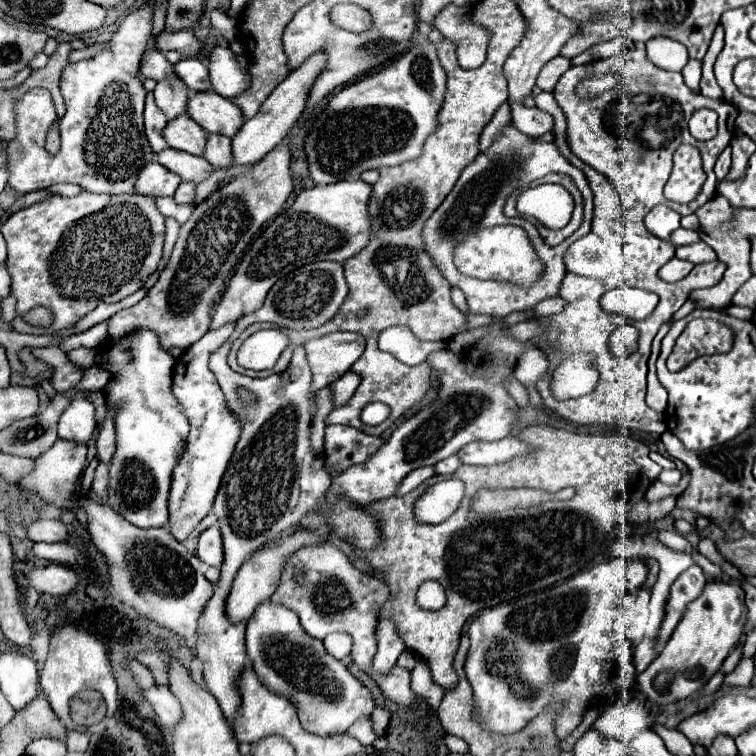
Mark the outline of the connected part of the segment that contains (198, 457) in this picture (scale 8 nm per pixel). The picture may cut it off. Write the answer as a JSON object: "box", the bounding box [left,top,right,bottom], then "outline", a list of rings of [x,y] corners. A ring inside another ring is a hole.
{"box":[168,324,242,542],"outline":[[[224,324],[218,330],[206,332],[196,344],[192,344],[176,360],[176,366],[174,366],[172,394],[176,396],[178,404],[182,406],[182,412],[188,418],[190,432],[186,436],[184,452],[172,470],[172,486],[170,486],[170,498],[168,498],[168,510],[170,510],[168,530],[176,540],[182,540],[182,542],[198,526],[198,522],[210,512],[220,480],[226,472],[226,466],[240,438],[240,428],[242,428],[240,418],[228,408],[226,398],[216,378],[212,376],[212,370],[208,368],[210,354],[228,340],[232,330],[234,330],[234,324]]]}

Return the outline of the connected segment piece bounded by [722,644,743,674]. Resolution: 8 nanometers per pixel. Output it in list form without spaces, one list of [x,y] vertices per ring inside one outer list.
[[[743,644],[735,647],[735,649],[732,650],[728,657],[724,660],[722,664],[722,670],[725,672],[725,674],[732,672],[732,670],[734,670],[734,668],[736,667],[736,664],[738,664],[738,662],[742,658],[742,646]]]

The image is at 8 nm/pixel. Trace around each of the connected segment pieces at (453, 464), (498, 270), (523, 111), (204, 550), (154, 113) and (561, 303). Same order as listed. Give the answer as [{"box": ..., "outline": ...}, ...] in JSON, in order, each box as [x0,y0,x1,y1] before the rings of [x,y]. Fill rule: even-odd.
[{"box":[434,456,462,474],"outline":[[[448,456],[446,460],[440,460],[434,468],[436,468],[436,474],[452,474],[460,464],[462,462],[458,456]]]},{"box":[454,226,544,288],"outline":[[[492,226],[470,234],[454,248],[454,264],[466,276],[480,280],[512,282],[522,288],[532,286],[544,272],[542,260],[538,258],[530,238],[520,226]]]},{"box":[508,100,552,138],"outline":[[[510,100],[508,102],[511,108],[512,122],[522,134],[538,138],[538,136],[550,132],[550,128],[552,128],[552,116],[550,114],[546,114],[538,108],[526,108],[520,102],[510,102]]]},{"box":[196,526,222,568],"outline":[[[210,526],[208,530],[204,530],[200,534],[196,556],[202,562],[216,566],[216,568],[222,564],[222,536],[220,536],[218,526]]]},{"box":[144,94,168,154],"outline":[[[146,94],[146,108],[144,108],[144,128],[146,128],[146,138],[152,146],[152,152],[158,154],[168,148],[168,142],[162,136],[162,130],[166,126],[166,116],[162,116],[162,110],[156,106],[154,96]]]},{"box":[536,296,566,316],"outline":[[[560,296],[558,298],[546,298],[542,300],[540,304],[536,304],[536,316],[552,316],[552,314],[558,314],[562,312],[566,306],[566,300],[562,300]]]}]

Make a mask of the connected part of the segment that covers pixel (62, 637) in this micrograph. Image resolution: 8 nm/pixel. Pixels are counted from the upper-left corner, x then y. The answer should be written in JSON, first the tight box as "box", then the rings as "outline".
{"box":[40,624,118,730],"outline":[[[62,624],[54,630],[52,642],[50,642],[50,652],[48,652],[48,658],[40,672],[40,686],[46,692],[46,698],[50,700],[50,706],[54,708],[58,718],[66,724],[66,728],[78,730],[78,726],[70,720],[68,702],[72,696],[76,696],[82,690],[98,690],[104,696],[104,700],[108,704],[106,716],[112,716],[118,706],[118,686],[116,686],[116,678],[114,678],[114,672],[110,666],[106,646],[96,636],[92,636],[90,632],[86,632],[84,628],[80,628],[76,624]]]}

